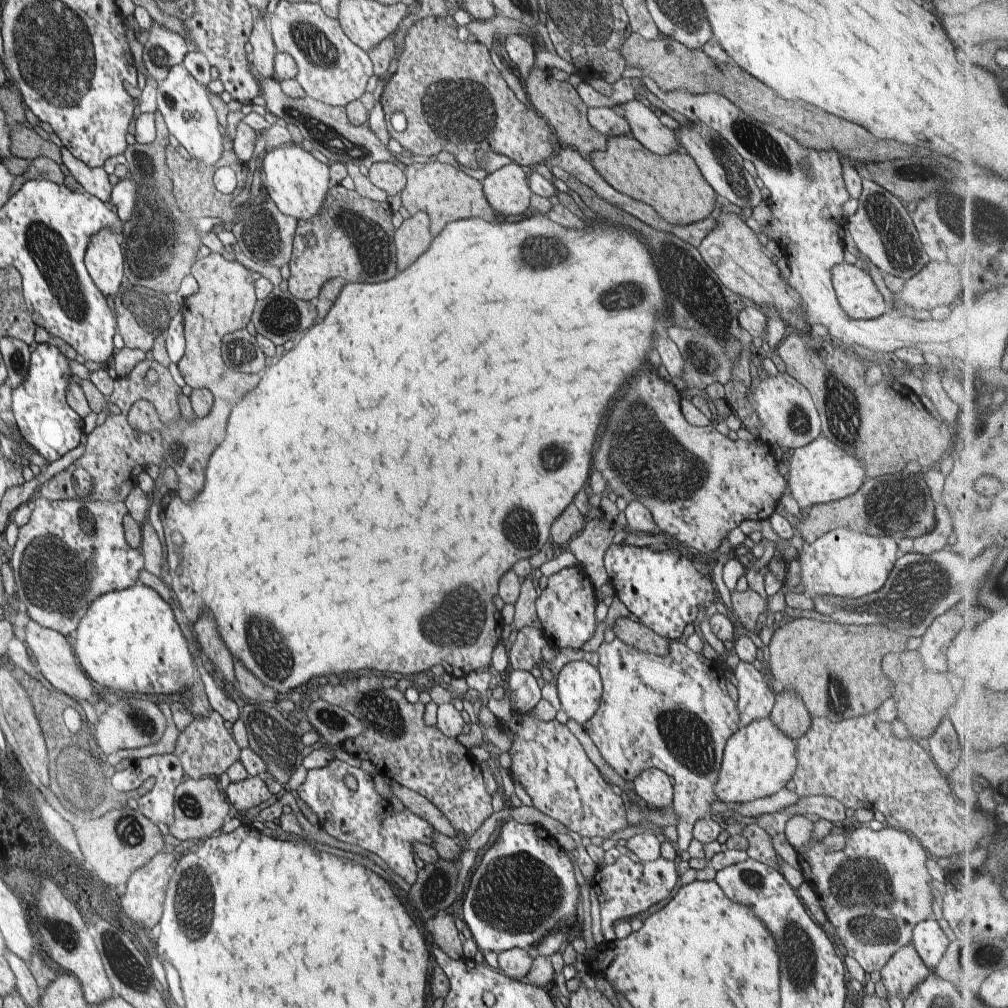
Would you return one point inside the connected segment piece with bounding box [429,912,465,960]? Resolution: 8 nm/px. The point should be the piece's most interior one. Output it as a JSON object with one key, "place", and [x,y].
{"place":[444,931]}

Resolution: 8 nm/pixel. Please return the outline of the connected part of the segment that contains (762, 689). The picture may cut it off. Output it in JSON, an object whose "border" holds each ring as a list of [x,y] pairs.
{"border":[[[740,661],[735,677],[739,696],[736,702],[742,724],[747,725],[753,720],[769,717],[775,705],[776,693],[768,687],[760,671],[752,663]]]}

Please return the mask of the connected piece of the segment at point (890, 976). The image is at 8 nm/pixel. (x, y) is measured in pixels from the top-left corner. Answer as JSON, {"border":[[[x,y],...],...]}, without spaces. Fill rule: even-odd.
{"border":[[[910,942],[906,946],[899,948],[889,959],[888,962],[881,968],[881,980],[886,987],[888,994],[898,996],[902,993],[906,998],[916,986],[920,984],[931,972],[917,954],[914,945]]]}

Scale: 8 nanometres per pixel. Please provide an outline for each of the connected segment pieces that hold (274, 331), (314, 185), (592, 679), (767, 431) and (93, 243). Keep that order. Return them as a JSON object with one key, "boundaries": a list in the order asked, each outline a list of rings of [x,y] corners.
{"boundaries":[[[[274,284],[274,290],[264,300],[257,299],[251,321],[258,335],[265,336],[278,346],[288,340],[301,339],[314,325],[315,318],[315,301],[293,297],[289,290],[282,292]]],[[[291,140],[268,151],[263,160],[262,178],[268,183],[270,198],[280,212],[296,220],[308,220],[320,214],[320,208],[331,187],[330,177],[329,165],[318,161],[300,144],[296,145]]],[[[569,661],[557,677],[557,693],[566,716],[584,724],[598,710],[603,682],[598,669],[587,661]]],[[[780,373],[774,378],[764,375],[764,380],[761,380],[758,388],[750,394],[750,398],[761,422],[760,440],[770,445],[779,444],[784,449],[796,450],[822,436],[821,418],[811,394],[788,373]]],[[[102,229],[90,238],[85,252],[85,265],[90,278],[100,292],[109,298],[116,296],[124,276],[122,246],[116,237],[114,231]]]]}

